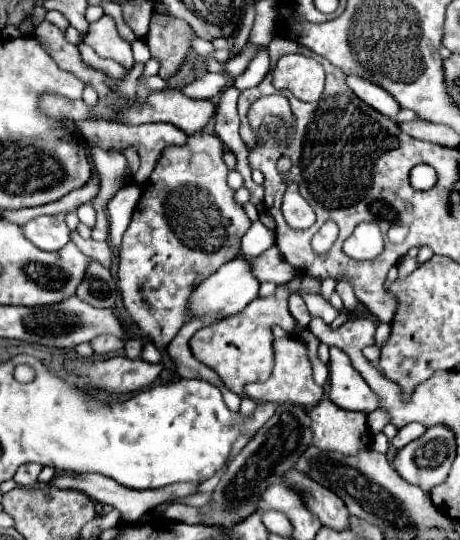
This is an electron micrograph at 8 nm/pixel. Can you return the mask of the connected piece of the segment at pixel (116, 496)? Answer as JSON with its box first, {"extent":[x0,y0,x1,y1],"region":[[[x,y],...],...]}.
{"extent":[48,474,196,524],"region":[[[56,474],[48,484],[54,486],[54,488],[62,488],[62,490],[80,490],[80,492],[88,494],[92,500],[96,500],[100,504],[114,506],[116,510],[120,510],[122,520],[126,524],[136,522],[142,514],[154,510],[162,502],[176,500],[176,498],[186,498],[186,496],[190,496],[190,494],[196,492],[194,484],[170,484],[170,486],[158,488],[158,490],[130,490],[130,488],[118,486],[118,482],[114,482],[112,478],[106,478],[102,474]]]}

